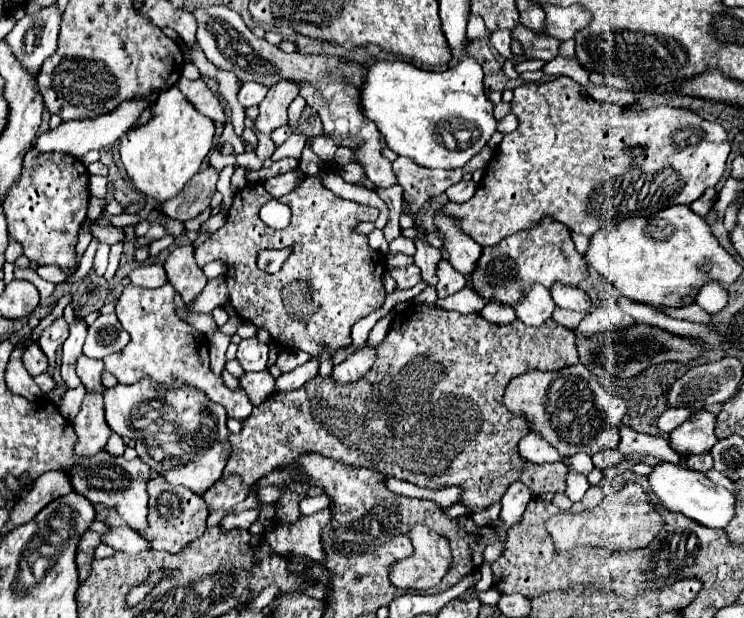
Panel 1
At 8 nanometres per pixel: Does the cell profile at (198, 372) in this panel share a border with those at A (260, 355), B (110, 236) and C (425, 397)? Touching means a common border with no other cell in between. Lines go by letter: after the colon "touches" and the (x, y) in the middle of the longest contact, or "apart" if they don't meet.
A: apart
B: apart
C: touches (248, 415)

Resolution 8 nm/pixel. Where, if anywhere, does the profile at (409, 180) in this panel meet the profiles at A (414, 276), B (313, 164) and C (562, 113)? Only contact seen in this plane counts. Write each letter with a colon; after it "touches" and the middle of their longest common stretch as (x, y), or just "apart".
A: apart
B: apart
C: touches (490, 160)

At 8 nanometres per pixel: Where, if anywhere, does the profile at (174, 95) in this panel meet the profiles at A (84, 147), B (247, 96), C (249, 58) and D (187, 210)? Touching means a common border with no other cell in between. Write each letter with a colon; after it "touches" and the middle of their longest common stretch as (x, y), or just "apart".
A: touches (125, 134)
B: apart
C: apart
D: touches (184, 187)

